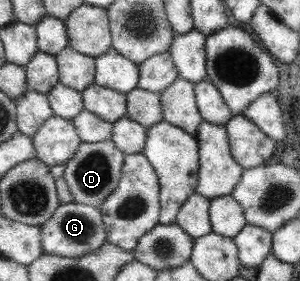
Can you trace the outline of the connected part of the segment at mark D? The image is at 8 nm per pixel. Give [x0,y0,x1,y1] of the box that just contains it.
[64,138,126,208]

